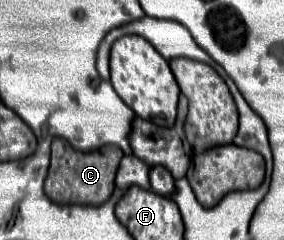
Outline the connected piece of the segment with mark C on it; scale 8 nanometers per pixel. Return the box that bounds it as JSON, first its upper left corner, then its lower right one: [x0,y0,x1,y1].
[45,138,123,204]

